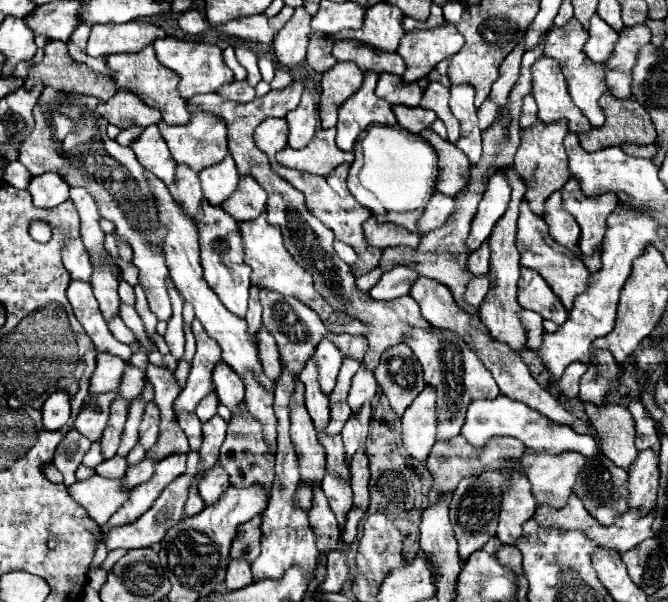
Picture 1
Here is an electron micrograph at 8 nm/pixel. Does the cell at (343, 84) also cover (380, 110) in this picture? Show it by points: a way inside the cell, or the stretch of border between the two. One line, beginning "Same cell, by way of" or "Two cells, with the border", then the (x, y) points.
Two cells, with the border (336, 128), (339, 108), (355, 92), (361, 89), (364, 73)

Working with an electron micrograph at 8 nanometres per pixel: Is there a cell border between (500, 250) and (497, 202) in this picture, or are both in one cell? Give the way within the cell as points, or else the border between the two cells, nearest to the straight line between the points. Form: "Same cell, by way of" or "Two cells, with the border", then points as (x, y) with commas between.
Two cells, with the border (488, 240), (495, 224), (501, 219), (501, 216), (505, 215), (510, 202), (512, 188), (507, 178), (507, 169)

